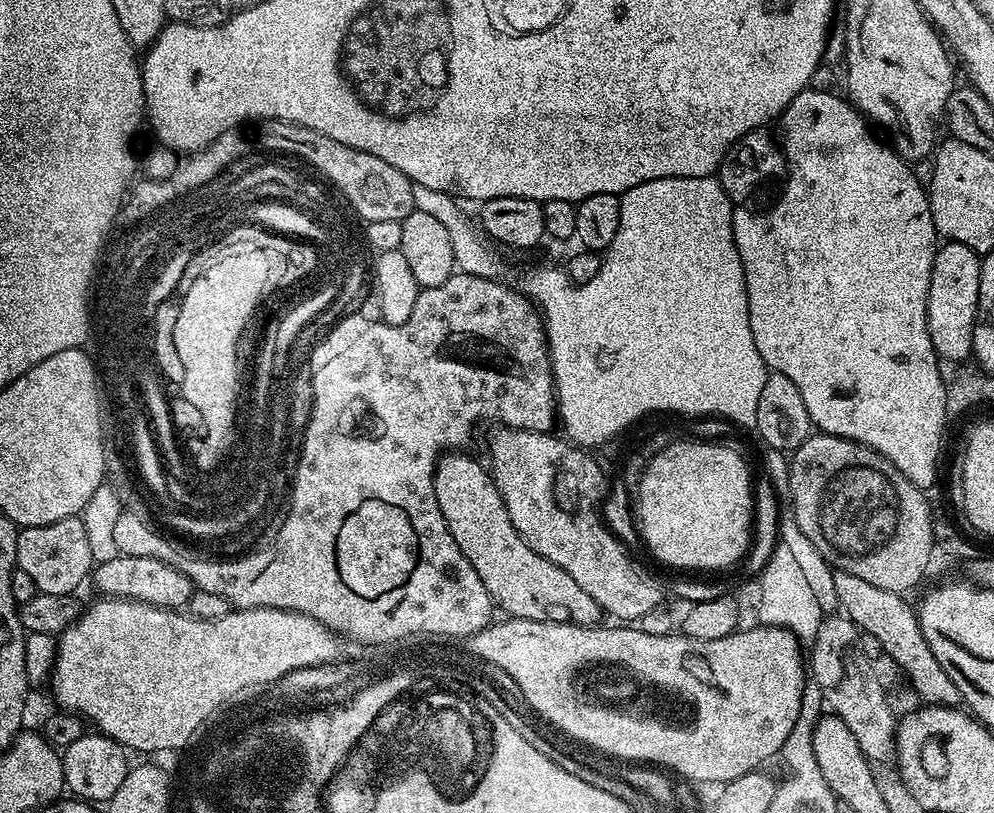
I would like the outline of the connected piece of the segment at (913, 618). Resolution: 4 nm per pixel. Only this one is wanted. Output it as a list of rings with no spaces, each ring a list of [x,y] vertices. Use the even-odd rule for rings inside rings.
[[[845,572],[834,573],[834,588],[839,609],[856,627],[872,634],[878,639],[881,651],[890,656],[893,662],[904,672],[915,692],[923,699],[923,703],[959,707],[963,700],[961,692],[951,682],[949,675],[938,665],[933,651],[922,634],[919,615],[905,601],[901,593],[882,590],[862,578],[854,578]]]

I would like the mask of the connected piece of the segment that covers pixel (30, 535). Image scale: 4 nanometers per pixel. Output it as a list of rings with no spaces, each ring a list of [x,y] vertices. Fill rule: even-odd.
[[[71,516],[70,518],[62,518],[58,522],[50,522],[46,526],[20,528],[16,534],[16,566],[26,570],[26,574],[30,574],[37,592],[73,595],[77,591],[75,588],[87,576],[89,579],[94,568],[94,561],[90,554],[90,538],[86,538],[86,526],[83,519],[80,516]]]

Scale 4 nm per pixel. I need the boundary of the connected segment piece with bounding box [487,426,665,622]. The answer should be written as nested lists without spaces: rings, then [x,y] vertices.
[[[503,426],[489,429],[487,463],[492,480],[502,494],[502,502],[506,502],[510,522],[514,522],[514,530],[518,530],[521,538],[534,551],[542,554],[542,558],[566,570],[566,574],[570,574],[570,578],[574,578],[574,582],[578,582],[578,586],[582,586],[582,590],[598,602],[601,610],[616,619],[613,621],[639,622],[642,614],[650,614],[650,610],[661,607],[665,603],[664,592],[656,585],[655,578],[628,557],[629,549],[604,522],[601,512],[606,483],[604,472],[592,454],[559,435],[556,437],[556,434]]]

